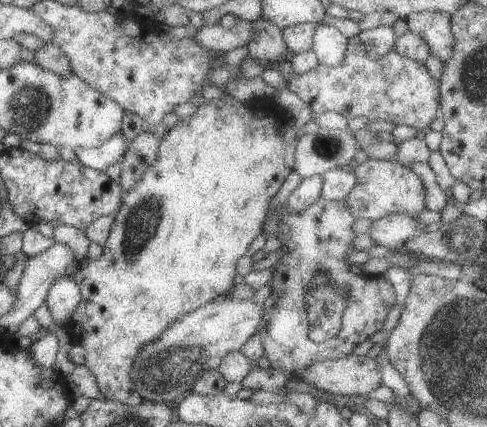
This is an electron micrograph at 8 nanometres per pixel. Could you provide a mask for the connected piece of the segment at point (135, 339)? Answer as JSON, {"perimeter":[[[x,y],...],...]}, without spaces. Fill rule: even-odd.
{"perimeter":[[[228,94],[222,95],[222,99],[214,98],[201,106],[195,113],[190,116],[184,116],[176,126],[168,129],[165,138],[159,143],[159,150],[154,165],[151,165],[136,183],[136,187],[125,191],[122,196],[119,213],[116,215],[112,224],[106,243],[103,245],[103,254],[96,260],[86,259],[83,263],[76,265],[71,274],[74,281],[81,289],[81,298],[77,308],[74,310],[70,321],[68,321],[68,332],[73,341],[84,347],[86,366],[97,379],[100,391],[105,395],[106,400],[112,400],[120,404],[137,406],[142,403],[140,394],[135,391],[129,371],[136,354],[147,343],[157,340],[158,336],[167,329],[167,327],[177,319],[184,317],[192,310],[214,301],[221,297],[227,296],[232,290],[233,279],[236,272],[236,262],[244,256],[250,244],[263,231],[263,221],[267,218],[268,207],[272,197],[280,191],[282,183],[292,171],[295,164],[295,151],[299,140],[299,133],[288,125],[288,119],[276,119],[267,117],[264,113],[272,113],[274,107],[262,109],[256,100],[241,102]]]}

